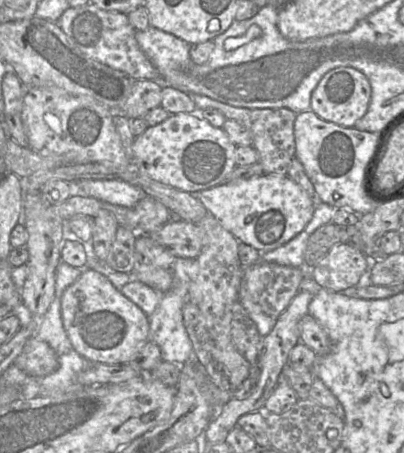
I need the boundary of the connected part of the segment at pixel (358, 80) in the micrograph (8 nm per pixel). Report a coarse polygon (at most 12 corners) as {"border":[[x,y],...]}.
{"border":[[352,67],[327,72],[310,109],[353,127],[367,112],[372,89]]}

